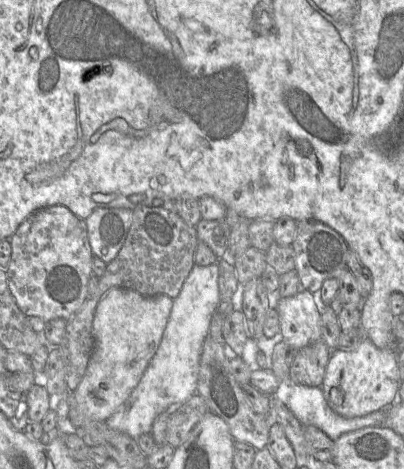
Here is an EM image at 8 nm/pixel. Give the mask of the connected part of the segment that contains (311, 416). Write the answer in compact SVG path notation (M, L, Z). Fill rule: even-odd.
M292 384L287 407L302 425L322 430L332 440L366 427L383 426L386 409L366 416L346 418L336 414L327 404L321 387Z

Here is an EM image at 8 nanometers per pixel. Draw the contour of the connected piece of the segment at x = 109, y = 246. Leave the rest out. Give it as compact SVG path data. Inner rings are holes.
M97 208L86 219L89 244L94 257L106 264L118 254L126 240L132 220L132 209Z

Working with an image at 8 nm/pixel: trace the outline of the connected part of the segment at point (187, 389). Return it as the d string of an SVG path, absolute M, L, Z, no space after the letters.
M217 263L208 266L194 264L179 294L173 299L170 317L156 353L150 360L138 385L125 402L105 421L109 428L123 432L137 442L137 439L142 434L151 433L153 421L159 414L165 411L175 411L197 392L202 347L207 336L210 336L210 321L221 301L218 276L219 269Z

